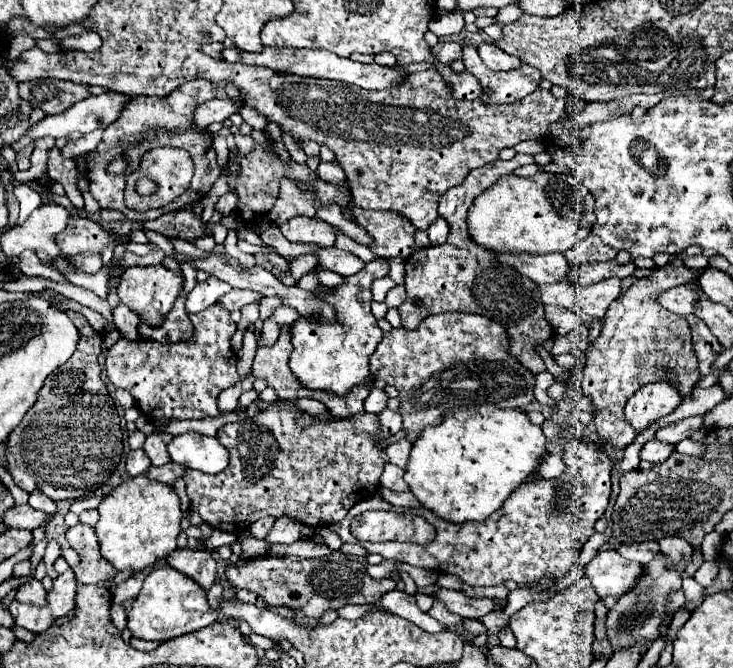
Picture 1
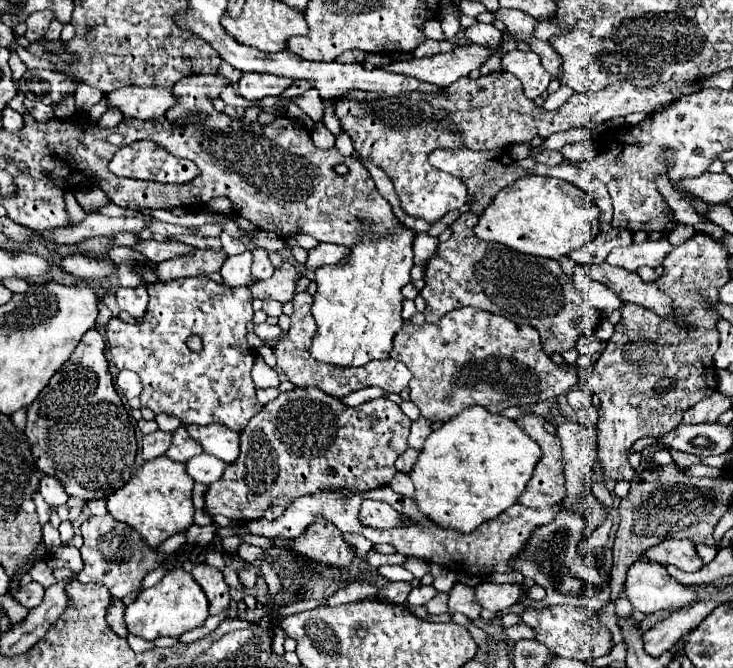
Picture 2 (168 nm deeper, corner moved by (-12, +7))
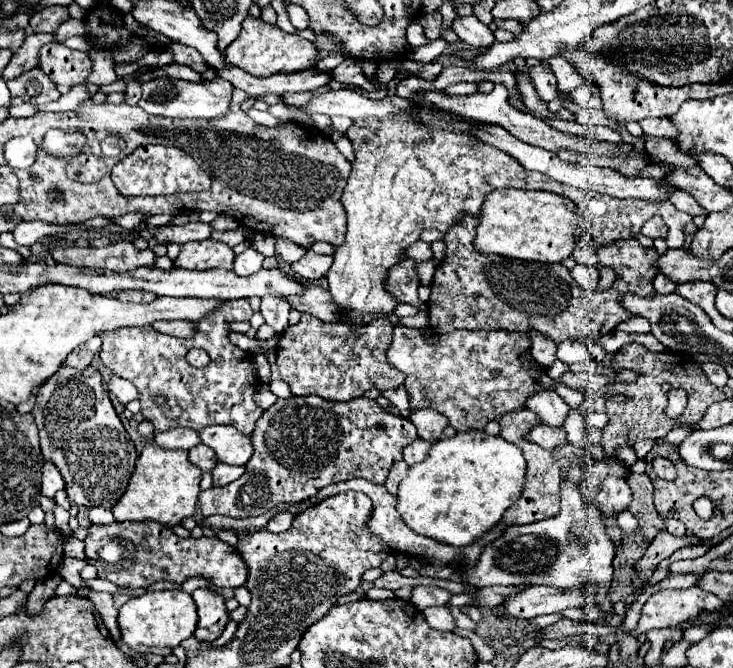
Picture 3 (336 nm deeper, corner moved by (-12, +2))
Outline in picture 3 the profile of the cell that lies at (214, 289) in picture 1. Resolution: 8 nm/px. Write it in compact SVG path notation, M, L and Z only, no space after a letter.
M248 247L244 253L236 255L234 259L234 271L238 275L250 275L250 273L256 273L262 269L262 261L264 261L264 255L258 253L256 249Z

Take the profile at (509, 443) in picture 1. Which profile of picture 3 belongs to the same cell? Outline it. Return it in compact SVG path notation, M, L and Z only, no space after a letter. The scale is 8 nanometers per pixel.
M484 431L472 433L456 433L452 439L440 439L432 445L428 457L422 463L416 463L408 469L406 479L398 487L398 513L404 523L424 537L430 537L438 543L446 543L452 547L466 547L472 541L480 539L482 533L500 523L504 511L520 497L520 489L524 485L524 469L526 461L516 449L516 445L504 441L500 435L492 437Z

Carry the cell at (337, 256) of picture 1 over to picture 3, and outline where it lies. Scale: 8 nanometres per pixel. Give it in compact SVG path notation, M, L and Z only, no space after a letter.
M306 251L302 259L298 259L296 263L290 265L290 269L300 275L302 279L308 279L308 281L314 281L314 279L320 279L328 273L328 269L332 267L332 261L334 257L328 257L328 255L318 255L314 251Z

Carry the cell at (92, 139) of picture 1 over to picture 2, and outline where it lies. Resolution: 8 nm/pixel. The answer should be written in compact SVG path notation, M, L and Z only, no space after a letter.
M108 110L108 112L100 118L100 126L102 126L102 128L114 128L114 126L118 126L122 120L124 120L124 116L120 116L118 112Z

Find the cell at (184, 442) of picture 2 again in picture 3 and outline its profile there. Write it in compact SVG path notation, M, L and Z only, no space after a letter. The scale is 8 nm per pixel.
M204 443L196 445L196 449L190 449L190 451L188 451L188 457L190 457L190 461L196 463L196 467L200 467L202 471L212 471L212 469L216 467L216 463L218 463L216 453L214 453L208 445L204 445Z

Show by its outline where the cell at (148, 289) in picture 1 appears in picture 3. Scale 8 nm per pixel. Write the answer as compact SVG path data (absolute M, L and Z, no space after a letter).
M204 239L204 241L184 243L182 253L174 263L180 269L200 269L200 271L208 271L208 269L216 269L216 267L232 269L234 257L236 255L228 245L224 245L220 241Z

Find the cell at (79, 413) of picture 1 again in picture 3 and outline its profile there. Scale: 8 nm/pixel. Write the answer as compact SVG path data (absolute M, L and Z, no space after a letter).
M92 365L82 371L70 369L70 367L60 367L40 387L38 403L32 411L32 415L34 415L38 431L40 431L42 455L44 455L44 459L52 459L52 463L60 469L60 473L66 481L68 499L74 501L78 507L100 505L104 509L112 509L128 487L128 481L134 473L134 463L136 463L138 453L110 403L108 391L102 387L102 375L98 373L98 369Z

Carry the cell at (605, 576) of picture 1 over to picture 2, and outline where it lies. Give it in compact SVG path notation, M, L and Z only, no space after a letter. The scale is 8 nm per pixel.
M636 560L626 572L626 596L632 606L644 614L662 608L684 608L696 600L694 590L672 578L662 564Z

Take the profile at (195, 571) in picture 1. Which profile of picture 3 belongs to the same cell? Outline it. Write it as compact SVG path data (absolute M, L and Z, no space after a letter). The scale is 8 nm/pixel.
M196 589L192 593L192 599L198 611L198 627L194 631L194 637L202 643L212 643L222 635L228 623L228 611L224 599L212 593L210 589Z

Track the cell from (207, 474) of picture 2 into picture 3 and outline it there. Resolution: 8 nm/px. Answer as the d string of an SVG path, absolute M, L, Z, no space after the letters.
M220 463L216 465L216 469L212 471L214 477L214 485L228 485L232 481L236 481L238 477L242 477L246 469L244 467L236 467L236 465L228 465L228 463Z

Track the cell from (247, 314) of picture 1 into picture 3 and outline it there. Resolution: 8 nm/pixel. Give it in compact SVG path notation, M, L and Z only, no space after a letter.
M262 297L260 313L264 315L266 323L280 335L288 327L288 315L292 311L292 305L284 297Z

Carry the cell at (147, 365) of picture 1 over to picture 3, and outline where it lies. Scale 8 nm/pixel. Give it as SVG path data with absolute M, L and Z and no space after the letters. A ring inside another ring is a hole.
M246 299L226 301L220 311L212 313L208 321L198 321L198 333L194 339L184 341L154 331L152 327L118 329L112 333L102 333L102 363L118 377L128 379L138 389L138 399L142 405L142 415L154 425L154 431L168 431L176 427L204 429L208 425L232 425L244 435L252 435L256 419L264 413L254 403L254 393L258 379L254 377L252 357L230 343L228 323L248 321L252 309ZM192 347L202 347L210 353L212 361L204 369L194 369L186 363L186 353ZM162 395L164 403L158 405L156 397Z

